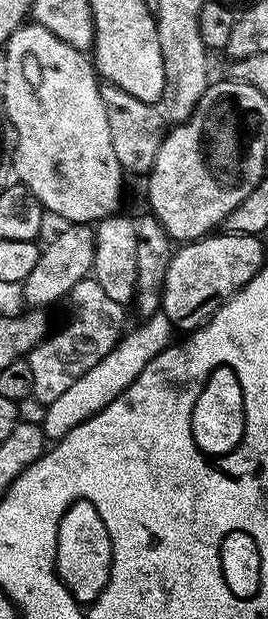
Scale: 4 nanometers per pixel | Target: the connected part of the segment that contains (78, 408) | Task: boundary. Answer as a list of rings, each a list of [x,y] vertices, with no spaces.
[[[163,311],[145,318],[136,329],[131,329],[121,338],[119,344],[107,353],[91,369],[86,371],[82,378],[78,379],[54,403],[45,408],[42,428],[45,438],[57,441],[66,436],[78,423],[92,418],[98,411],[108,406],[118,395],[124,393],[130,385],[142,373],[150,359],[156,358],[158,354],[171,345],[174,334],[174,326],[166,318]]]

